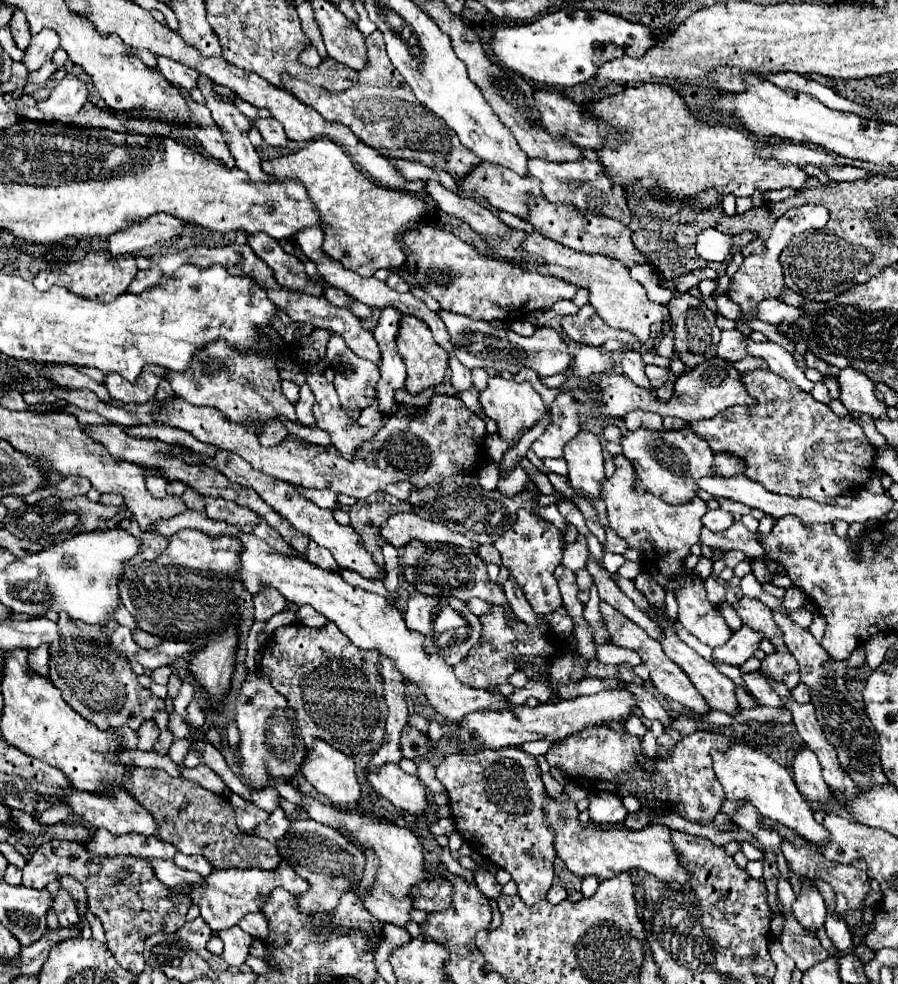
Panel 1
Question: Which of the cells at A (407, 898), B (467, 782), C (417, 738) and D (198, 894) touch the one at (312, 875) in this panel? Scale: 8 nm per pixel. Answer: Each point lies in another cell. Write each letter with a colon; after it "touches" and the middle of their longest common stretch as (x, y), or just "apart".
A: touches (326, 825)
B: apart
C: apart
D: touches (299, 876)

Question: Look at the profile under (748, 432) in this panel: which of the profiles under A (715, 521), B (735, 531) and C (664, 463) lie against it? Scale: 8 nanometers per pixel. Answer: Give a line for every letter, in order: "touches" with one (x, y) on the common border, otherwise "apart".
A: apart
B: apart
C: touches (701, 438)

